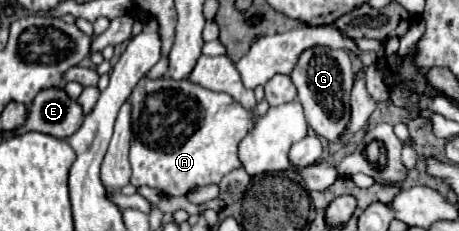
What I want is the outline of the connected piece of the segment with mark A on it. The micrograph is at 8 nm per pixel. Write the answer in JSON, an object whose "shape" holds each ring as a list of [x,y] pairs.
{"shape":[[[142,78],[132,92],[132,144],[130,144],[130,166],[132,166],[132,184],[150,186],[160,190],[166,196],[186,196],[198,186],[218,184],[234,168],[240,168],[236,156],[238,142],[252,130],[254,112],[246,110],[234,98],[206,90],[190,80],[172,80],[172,78]]]}

